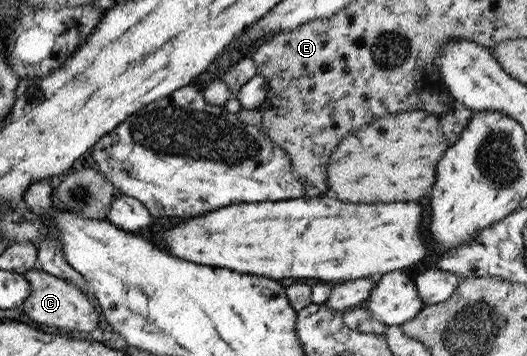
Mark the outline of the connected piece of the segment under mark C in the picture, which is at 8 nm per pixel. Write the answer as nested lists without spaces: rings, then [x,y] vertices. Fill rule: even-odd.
[[[36,266],[22,275],[27,280],[29,294],[24,299],[21,309],[25,310],[25,314],[31,320],[47,326],[57,326],[57,328],[70,332],[85,333],[95,330],[99,312],[91,297],[81,293],[79,287],[75,287],[53,274],[47,274]]]

